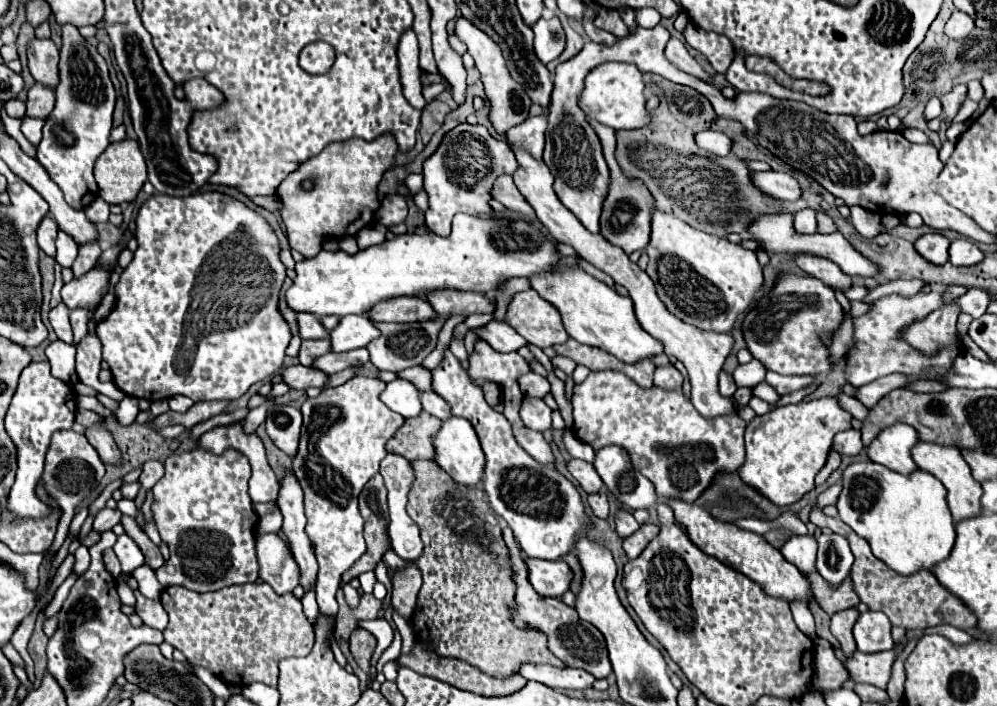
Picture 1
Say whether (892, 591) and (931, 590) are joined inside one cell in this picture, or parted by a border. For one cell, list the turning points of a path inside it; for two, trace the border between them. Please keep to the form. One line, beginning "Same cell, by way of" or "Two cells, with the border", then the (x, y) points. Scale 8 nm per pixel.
Same cell, by way of (906, 587)

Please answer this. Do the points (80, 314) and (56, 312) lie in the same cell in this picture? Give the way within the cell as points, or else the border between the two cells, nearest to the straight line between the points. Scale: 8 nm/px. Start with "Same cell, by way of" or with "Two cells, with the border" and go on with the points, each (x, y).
Two cells, with the border (72, 310), (70, 314), (70, 322), (72, 325), (72, 332), (74, 333), (74, 344)

